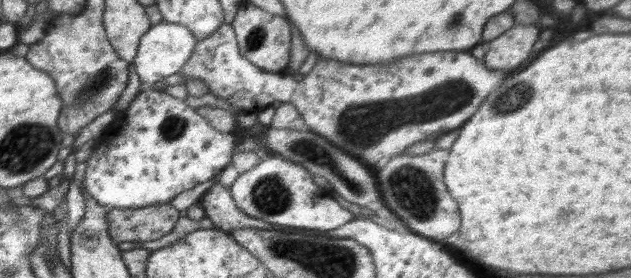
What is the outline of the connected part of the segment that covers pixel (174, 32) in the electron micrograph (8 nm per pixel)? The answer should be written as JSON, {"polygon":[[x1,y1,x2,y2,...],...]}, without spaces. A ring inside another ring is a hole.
{"polygon":[[162,21,151,26,141,37,136,57,132,62,141,83,140,92,146,88,152,89,155,83,177,74,192,57,196,43,197,38,184,25]]}

